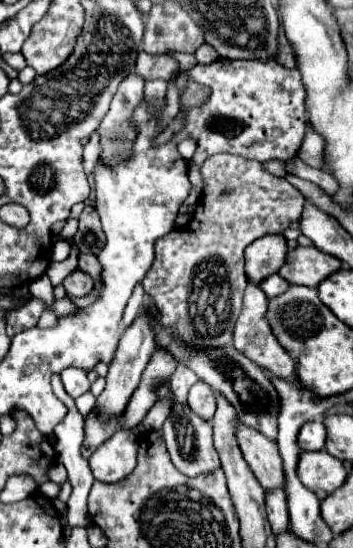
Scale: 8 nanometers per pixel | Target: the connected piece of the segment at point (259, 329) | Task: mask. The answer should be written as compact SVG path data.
M247 283L247 289L245 289L245 297L243 297L243 309L241 309L241 315L235 323L235 347L249 359L253 361L259 369L271 373L273 377L279 377L279 379L289 379L295 375L295 363L293 359L289 359L287 351L283 351L283 347L279 347L275 335L271 335L269 331L269 323L265 323L263 315L265 315L265 293L259 289L259 285L255 283Z

